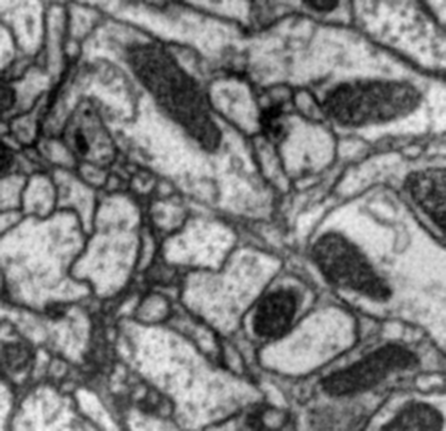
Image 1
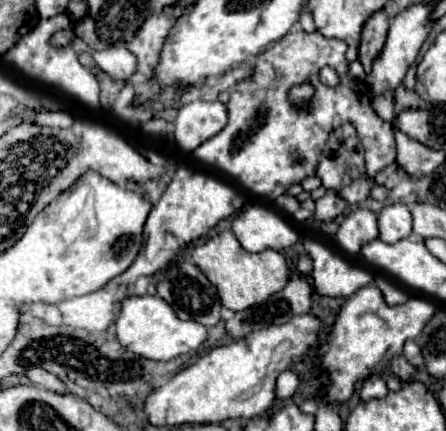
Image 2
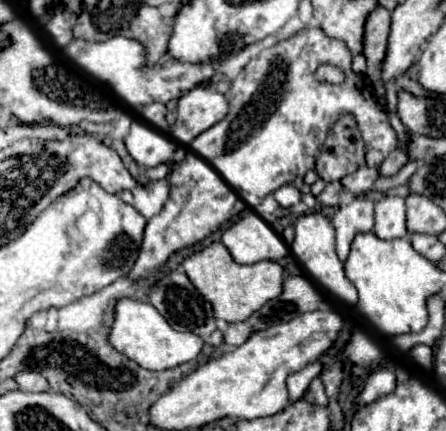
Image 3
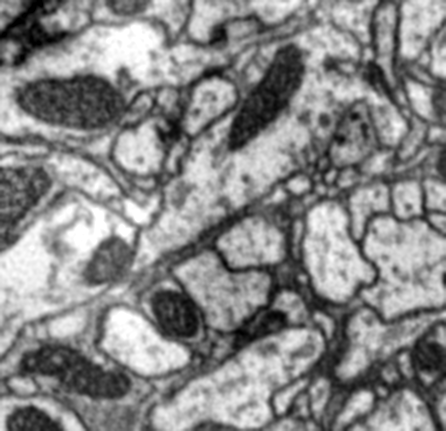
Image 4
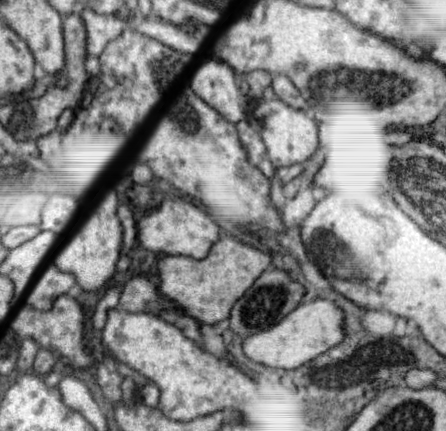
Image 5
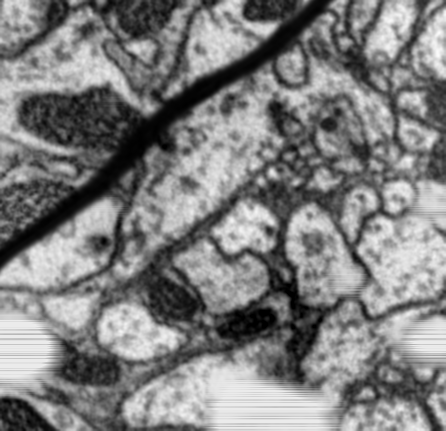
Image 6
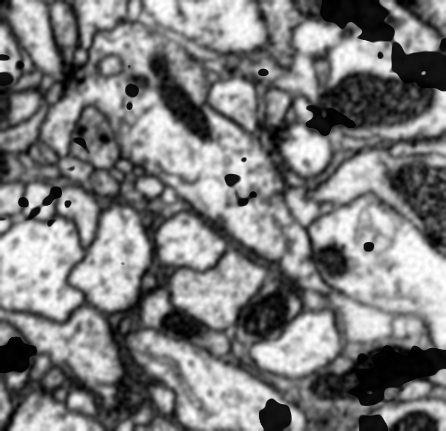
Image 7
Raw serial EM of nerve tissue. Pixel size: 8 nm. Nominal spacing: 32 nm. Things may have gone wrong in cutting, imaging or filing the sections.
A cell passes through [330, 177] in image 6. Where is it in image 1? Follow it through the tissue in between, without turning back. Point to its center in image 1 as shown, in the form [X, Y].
[91, 174]

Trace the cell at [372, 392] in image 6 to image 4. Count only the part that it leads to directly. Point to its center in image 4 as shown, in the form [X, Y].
[362, 402]

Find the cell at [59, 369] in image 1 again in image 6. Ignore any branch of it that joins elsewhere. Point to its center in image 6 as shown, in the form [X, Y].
[390, 376]

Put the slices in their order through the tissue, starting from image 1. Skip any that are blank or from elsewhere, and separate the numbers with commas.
1, 5, 4, 3, 7, 2, 6

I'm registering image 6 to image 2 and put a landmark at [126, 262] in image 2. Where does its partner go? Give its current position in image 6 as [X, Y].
[103, 261]

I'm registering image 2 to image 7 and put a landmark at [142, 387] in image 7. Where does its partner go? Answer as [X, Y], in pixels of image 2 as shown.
[310, 373]

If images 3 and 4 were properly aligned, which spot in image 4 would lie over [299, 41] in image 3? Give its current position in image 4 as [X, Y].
[306, 34]

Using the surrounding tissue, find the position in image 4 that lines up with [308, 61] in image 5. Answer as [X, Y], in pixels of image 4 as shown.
[117, 76]

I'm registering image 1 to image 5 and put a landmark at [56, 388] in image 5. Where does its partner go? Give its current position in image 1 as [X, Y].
[68, 398]

